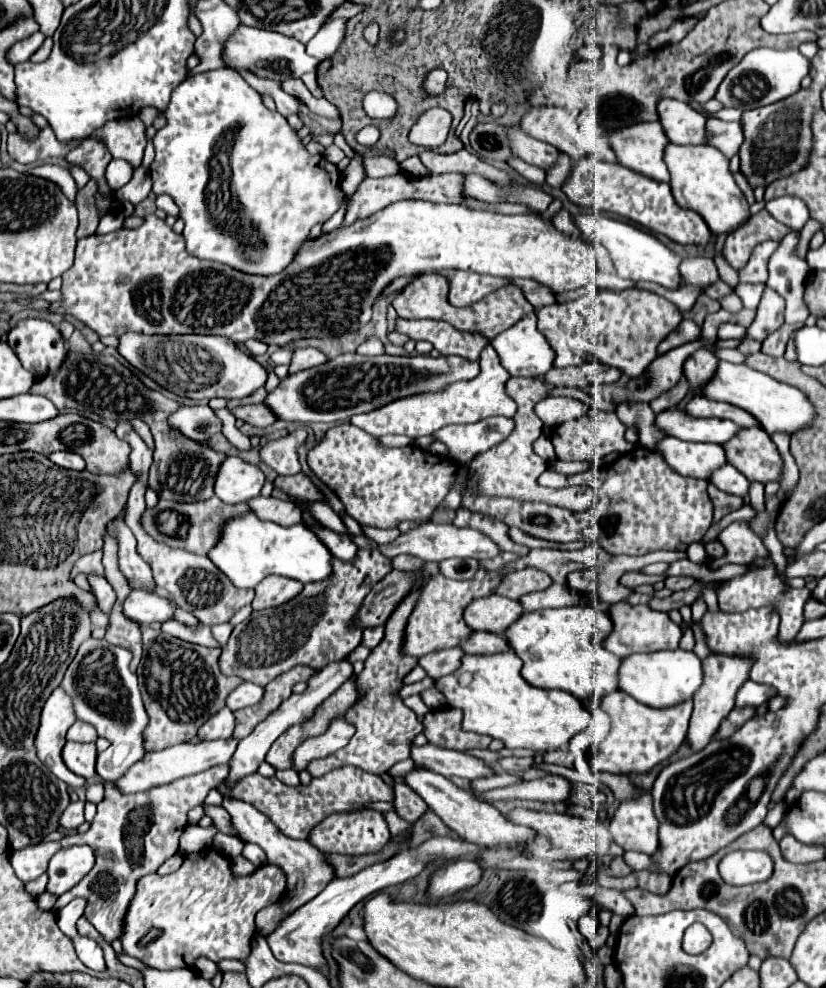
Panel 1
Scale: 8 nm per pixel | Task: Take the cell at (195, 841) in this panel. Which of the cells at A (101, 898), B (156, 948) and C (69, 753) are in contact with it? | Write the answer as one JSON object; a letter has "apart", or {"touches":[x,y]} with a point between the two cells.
{"A":{"touches":[180,835]},"B":{"touches":[197,850]},"C":"apart"}

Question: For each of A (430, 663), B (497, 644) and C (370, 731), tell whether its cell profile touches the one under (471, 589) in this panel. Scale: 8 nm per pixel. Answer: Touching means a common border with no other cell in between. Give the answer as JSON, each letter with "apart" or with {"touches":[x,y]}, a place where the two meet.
{"A":{"touches":[438,649]},"B":{"touches":[466,639]},"C":{"touches":[407,624]}}

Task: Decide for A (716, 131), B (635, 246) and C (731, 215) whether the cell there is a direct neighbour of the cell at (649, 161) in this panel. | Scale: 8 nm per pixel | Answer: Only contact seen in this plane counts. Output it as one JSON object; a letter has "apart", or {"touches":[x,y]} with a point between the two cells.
{"A":"apart","B":"apart","C":{"touches":[666,163]}}

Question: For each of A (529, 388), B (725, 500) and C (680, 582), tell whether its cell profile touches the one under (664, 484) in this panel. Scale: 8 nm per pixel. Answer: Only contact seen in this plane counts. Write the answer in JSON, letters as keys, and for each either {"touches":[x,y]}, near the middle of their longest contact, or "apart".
{"A":{"touches":[524,501]},"B":{"touches":[711,501]},"C":"apart"}

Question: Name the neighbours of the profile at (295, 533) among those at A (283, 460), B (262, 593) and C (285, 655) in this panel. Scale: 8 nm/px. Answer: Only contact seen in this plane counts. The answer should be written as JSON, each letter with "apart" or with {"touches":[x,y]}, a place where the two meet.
{"A":"apart","B":{"touches":[279,575]},"C":{"touches":[325,579]}}

